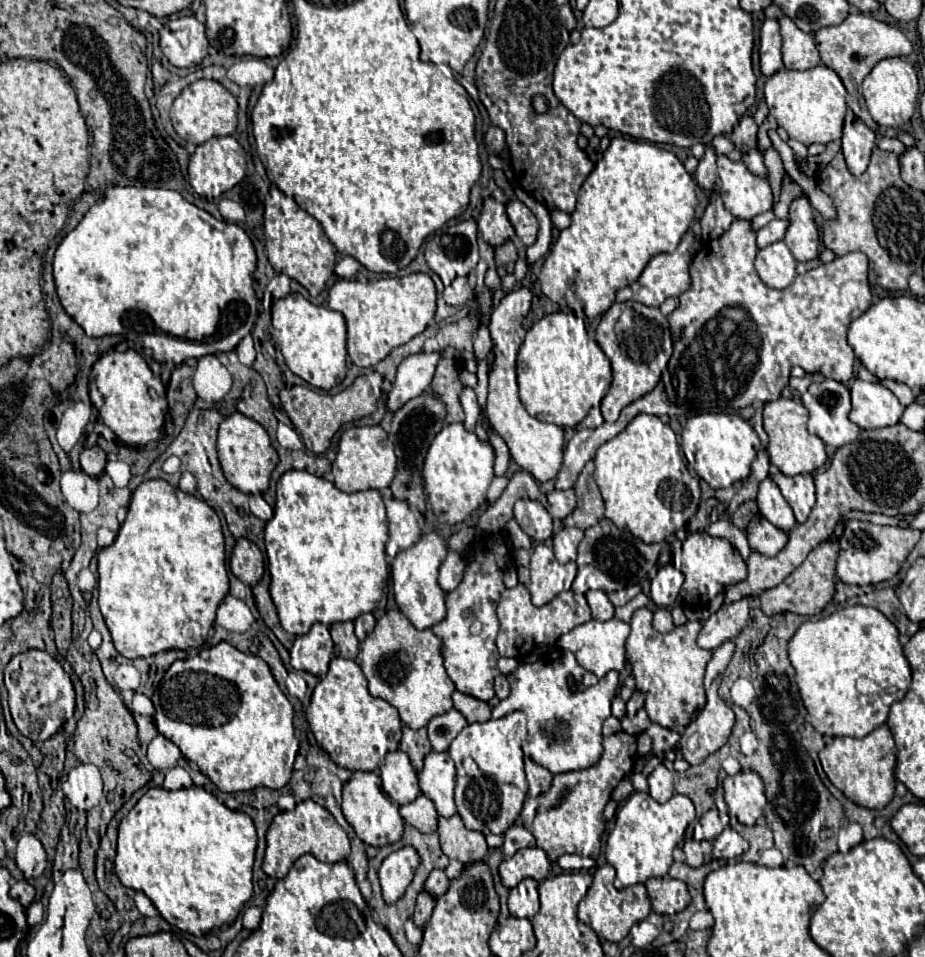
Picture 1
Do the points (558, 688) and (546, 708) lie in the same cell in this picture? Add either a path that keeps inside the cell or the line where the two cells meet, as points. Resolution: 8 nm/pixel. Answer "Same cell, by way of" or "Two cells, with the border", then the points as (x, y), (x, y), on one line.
Same cell, by way of (553, 698)

